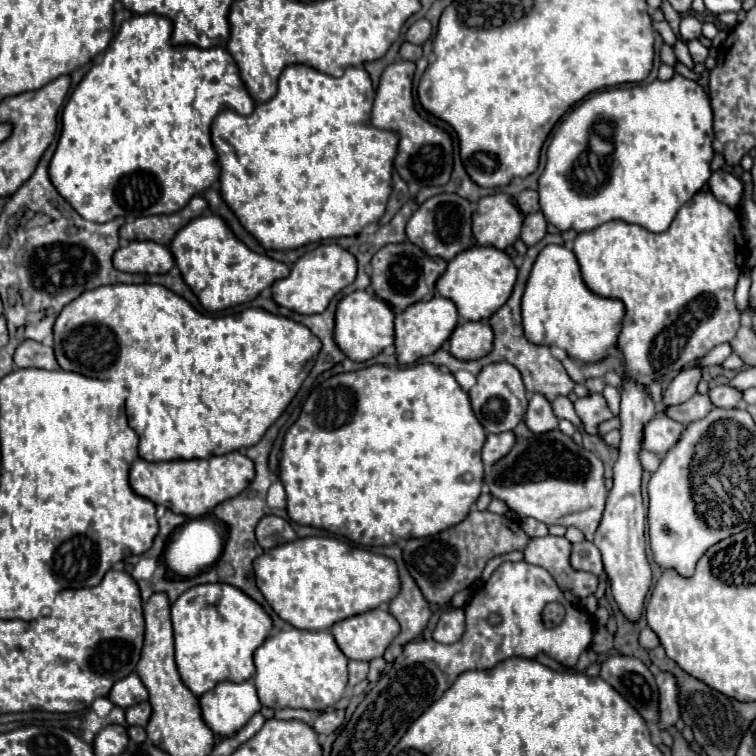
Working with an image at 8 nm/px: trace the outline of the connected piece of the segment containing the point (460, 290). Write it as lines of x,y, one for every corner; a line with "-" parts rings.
472,246
454,260
448,262
446,272
436,280
436,292
452,300
458,308
458,314
466,320
488,320
512,294
516,282
516,266
510,256
502,250
488,246

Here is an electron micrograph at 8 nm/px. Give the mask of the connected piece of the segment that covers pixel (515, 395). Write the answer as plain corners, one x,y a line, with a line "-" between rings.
496,362
496,364
484,366
478,374
476,386
468,392
468,396
470,396
472,410
478,418
478,422
490,434
514,430
524,420
524,412
526,412
526,404
528,404
524,382
522,382
520,372
508,362

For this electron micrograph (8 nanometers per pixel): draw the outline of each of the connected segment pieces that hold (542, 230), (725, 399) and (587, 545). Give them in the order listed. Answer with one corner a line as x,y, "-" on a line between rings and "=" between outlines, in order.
532,212
524,218
524,226
522,226
522,234
520,240
526,246
534,246
536,242
540,242
546,234
546,218
542,212
=
716,386
708,392
710,402
718,408
736,408
742,400
742,394
730,386
=
584,540
580,544
574,544
572,556
570,556
570,564
576,570
586,570
586,572
592,572
596,576
600,576
604,572
600,550
592,542
588,542
588,540

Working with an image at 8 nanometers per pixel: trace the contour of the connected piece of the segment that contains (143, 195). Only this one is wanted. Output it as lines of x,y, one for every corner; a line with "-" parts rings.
144,14
144,16
132,16
130,20
122,22
118,36
112,40
108,50
104,52
102,60
96,62
90,72
82,78
82,82
76,86
72,96
68,98
64,112
62,112
62,134
58,140
58,148
54,152
54,158
50,162
50,180
56,186
58,194
70,202
70,206
86,220
90,222
110,222
118,216
152,216
152,214
172,214
184,208
188,200
196,194
202,194
214,180
218,180
220,168
218,168
218,158
210,142
210,124
222,110
234,110
238,114
252,114
254,110
254,100
248,96
248,90
244,88
244,82
240,80
238,66
232,60
232,56
224,48
208,48
200,50
194,46
172,46
170,44
170,32
172,32
172,22
166,20
164,16
156,14

